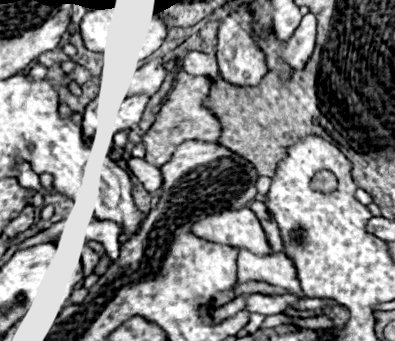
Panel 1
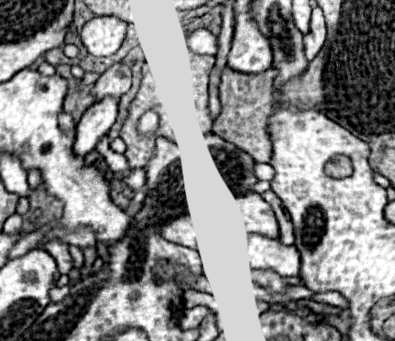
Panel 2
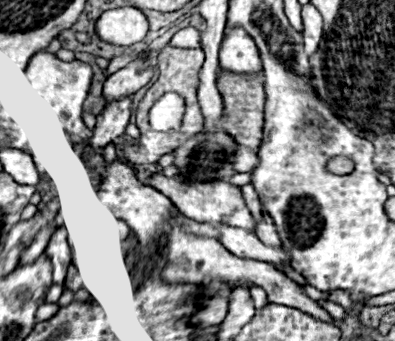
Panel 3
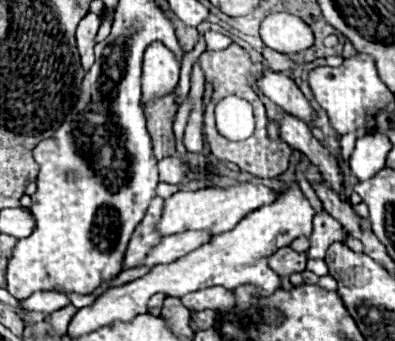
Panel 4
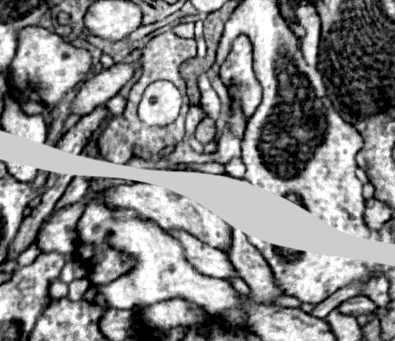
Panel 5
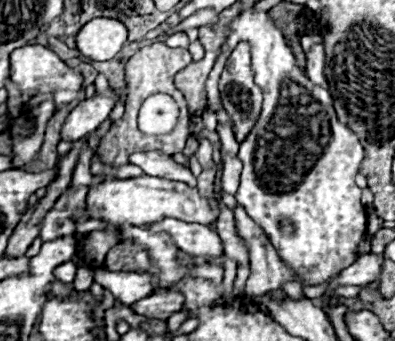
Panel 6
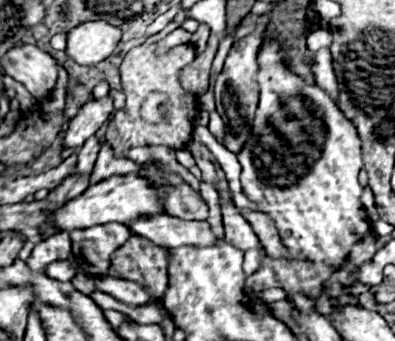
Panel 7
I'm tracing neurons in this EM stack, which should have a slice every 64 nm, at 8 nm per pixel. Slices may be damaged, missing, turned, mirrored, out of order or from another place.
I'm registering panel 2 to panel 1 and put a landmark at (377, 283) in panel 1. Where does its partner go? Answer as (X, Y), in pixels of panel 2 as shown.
(380, 277)

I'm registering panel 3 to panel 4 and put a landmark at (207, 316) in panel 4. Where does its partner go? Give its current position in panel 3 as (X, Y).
(200, 314)

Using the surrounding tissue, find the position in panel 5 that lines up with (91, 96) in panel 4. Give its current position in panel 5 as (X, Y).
(303, 85)

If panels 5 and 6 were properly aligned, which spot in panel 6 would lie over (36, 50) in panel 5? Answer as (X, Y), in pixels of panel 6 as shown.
(34, 72)

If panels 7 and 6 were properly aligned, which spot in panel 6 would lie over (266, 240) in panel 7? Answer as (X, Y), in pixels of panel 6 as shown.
(261, 243)

